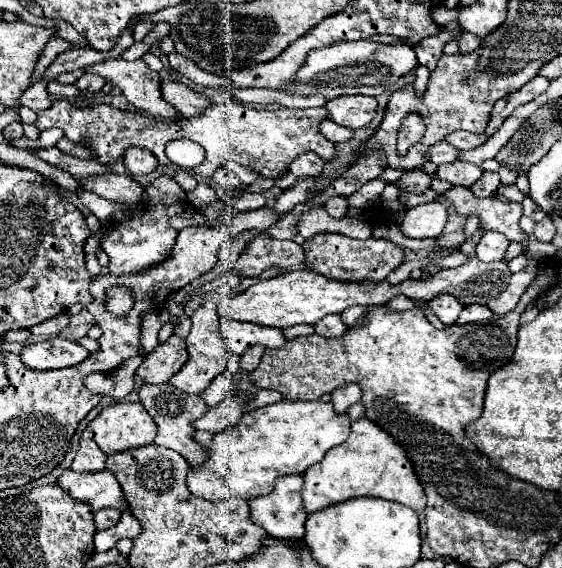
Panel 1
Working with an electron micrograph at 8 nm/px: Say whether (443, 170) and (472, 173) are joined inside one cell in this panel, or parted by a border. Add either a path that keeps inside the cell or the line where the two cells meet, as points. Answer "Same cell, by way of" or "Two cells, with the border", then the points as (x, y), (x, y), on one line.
Same cell, by way of (458, 180)

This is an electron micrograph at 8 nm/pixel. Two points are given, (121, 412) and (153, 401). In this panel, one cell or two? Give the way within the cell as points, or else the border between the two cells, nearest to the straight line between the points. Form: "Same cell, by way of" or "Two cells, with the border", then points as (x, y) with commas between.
Two cells, with the border (139, 402), (144, 405), (146, 411), (148, 411), (150, 417), (152, 417), (157, 425), (157, 435), (154, 439), (154, 444)

